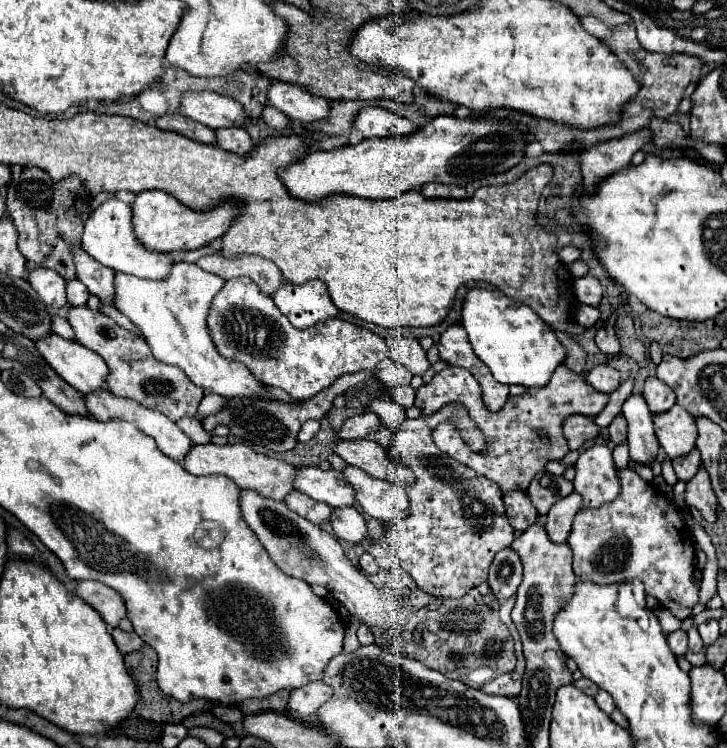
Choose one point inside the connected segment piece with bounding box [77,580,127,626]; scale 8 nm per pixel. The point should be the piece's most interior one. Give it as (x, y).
(105, 600)

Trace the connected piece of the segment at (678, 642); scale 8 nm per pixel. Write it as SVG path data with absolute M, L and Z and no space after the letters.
M675 630L667 636L669 648L673 650L675 656L683 656L687 652L687 632L685 630Z

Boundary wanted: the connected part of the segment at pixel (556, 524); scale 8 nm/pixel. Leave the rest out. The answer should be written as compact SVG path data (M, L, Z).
M577 492L569 494L567 498L561 498L559 502L555 502L551 506L551 510L547 514L545 530L553 542L565 542L567 540L571 526L573 526L573 520L575 520L575 514L579 510L581 510L581 496Z

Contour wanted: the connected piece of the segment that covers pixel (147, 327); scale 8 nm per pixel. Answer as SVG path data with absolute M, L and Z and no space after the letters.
M175 262L171 266L169 276L161 280L137 278L123 272L115 272L113 304L139 328L155 358L181 368L191 378L191 382L195 382L203 390L215 392L225 398L271 398L265 392L265 386L255 382L253 374L241 362L221 356L217 346L213 344L207 318L213 298L221 292L223 284L225 280L221 280L217 274L205 272L197 264L187 262Z

